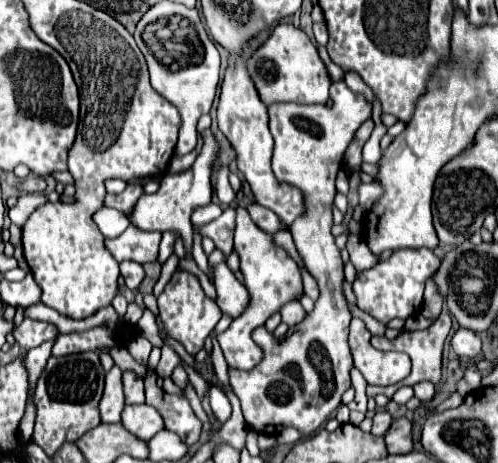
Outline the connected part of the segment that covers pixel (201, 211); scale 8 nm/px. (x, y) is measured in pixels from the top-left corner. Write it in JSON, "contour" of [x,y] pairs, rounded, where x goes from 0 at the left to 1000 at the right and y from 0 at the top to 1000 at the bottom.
{"contour":[[[422,436],[422,441],[414,441],[414,445],[406,445],[406,449],[394,449],[394,454],[386,458],[386,484],[390,484],[394,497],[398,497],[402,488],[410,488],[410,484],[426,479],[430,471],[438,471],[442,462],[446,462],[446,449],[442,449],[434,436]]]}

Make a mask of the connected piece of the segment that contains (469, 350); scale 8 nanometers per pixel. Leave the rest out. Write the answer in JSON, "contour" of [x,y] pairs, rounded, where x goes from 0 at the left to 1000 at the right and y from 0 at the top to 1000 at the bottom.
{"contour":[[[916,713],[908,726],[908,752],[924,773],[956,773],[968,760],[968,730],[948,713]]]}

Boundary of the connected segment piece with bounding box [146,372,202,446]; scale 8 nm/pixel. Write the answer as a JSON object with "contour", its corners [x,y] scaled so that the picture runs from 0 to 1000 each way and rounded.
{"contour":[[[297,803],[297,812],[293,812],[293,873],[309,877],[321,890],[321,898],[329,907],[329,924],[357,937],[373,963],[382,963],[398,950],[398,942],[406,933],[406,911],[394,903],[373,855],[361,860],[361,855],[329,847],[313,829],[305,803]]]}

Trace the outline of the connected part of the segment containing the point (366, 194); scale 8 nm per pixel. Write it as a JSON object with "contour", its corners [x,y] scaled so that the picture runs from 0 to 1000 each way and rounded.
{"contour":[[[743,393],[743,397],[723,397],[719,402],[719,423],[723,423],[723,445],[727,449],[747,449],[747,441],[763,428],[763,419],[767,419],[767,406],[763,406],[763,397],[755,397],[755,393]]]}

